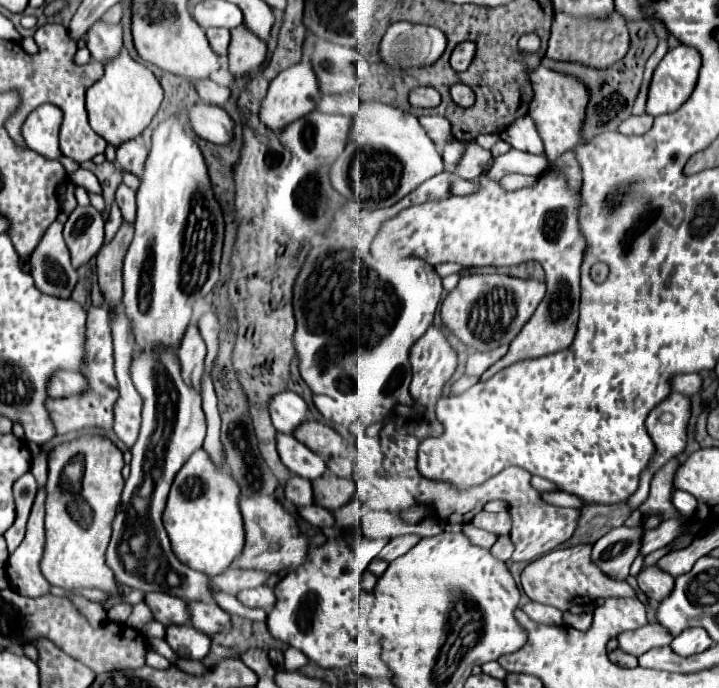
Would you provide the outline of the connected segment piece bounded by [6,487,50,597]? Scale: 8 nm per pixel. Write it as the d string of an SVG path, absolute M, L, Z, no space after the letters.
M42 487L36 495L28 529L24 541L10 555L6 571L16 581L18 593L26 597L40 597L50 593L50 583L44 579L40 571L40 559L44 555L44 503L46 503L46 487Z

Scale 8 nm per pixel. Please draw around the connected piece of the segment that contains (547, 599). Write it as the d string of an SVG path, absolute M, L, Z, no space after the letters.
M590 543L554 549L542 555L540 559L532 561L522 571L522 589L532 601L552 605L560 611L568 611L577 601L579 604L587 605L598 598L636 597L636 592L626 581L617 581L604 575L590 561Z

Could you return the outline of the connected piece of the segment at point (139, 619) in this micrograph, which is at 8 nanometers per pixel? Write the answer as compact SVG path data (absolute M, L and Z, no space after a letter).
M142 601L142 603L136 603L136 605L134 605L134 611L132 611L132 615L128 617L126 625L134 627L136 631L142 631L142 627L144 627L148 621L152 621L152 619L154 619L154 617L152 617L150 607Z

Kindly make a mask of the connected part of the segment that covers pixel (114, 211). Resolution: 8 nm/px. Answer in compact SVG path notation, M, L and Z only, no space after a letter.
M112 203L112 207L110 207L110 217L108 217L108 221L106 221L106 241L110 241L110 239L114 237L116 229L120 227L120 223L122 223L120 207L118 207L116 203Z

